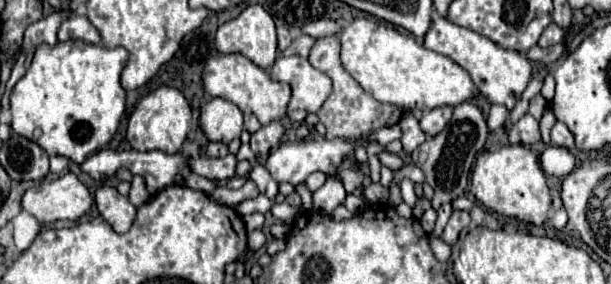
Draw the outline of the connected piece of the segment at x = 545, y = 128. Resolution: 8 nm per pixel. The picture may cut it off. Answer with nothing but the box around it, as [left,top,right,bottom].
[540,110,556,144]

